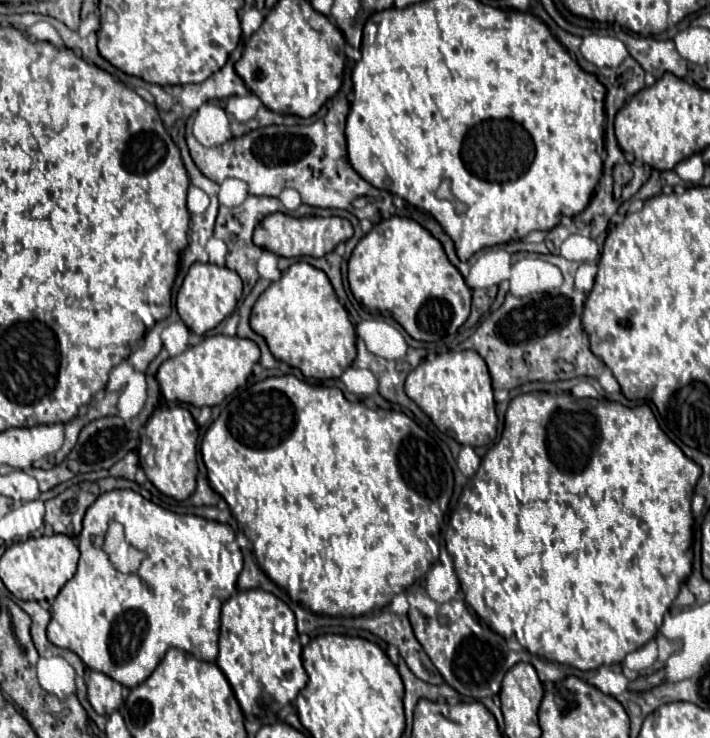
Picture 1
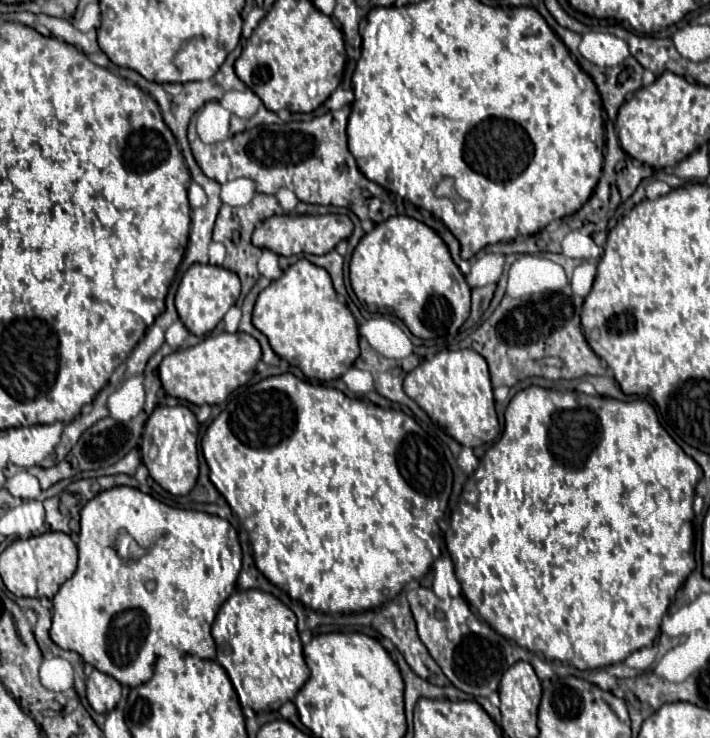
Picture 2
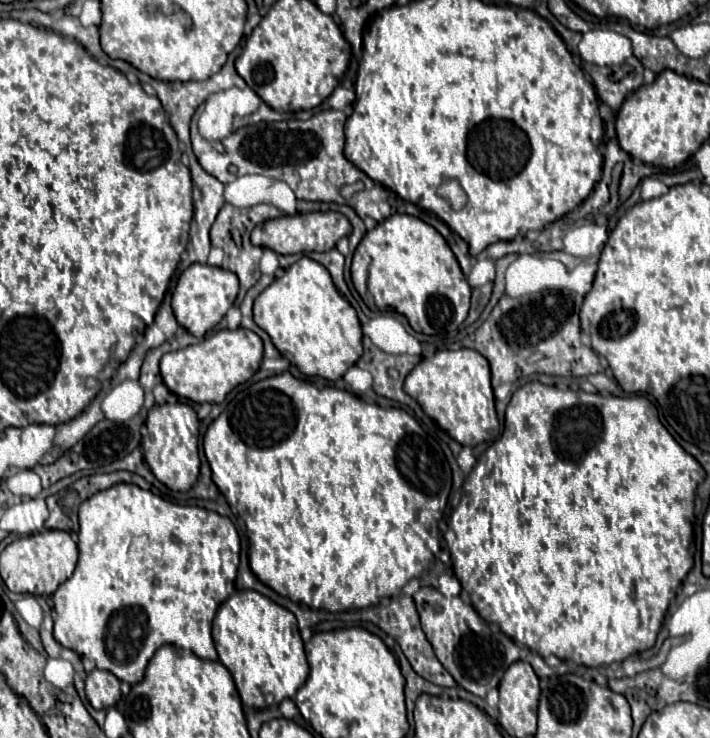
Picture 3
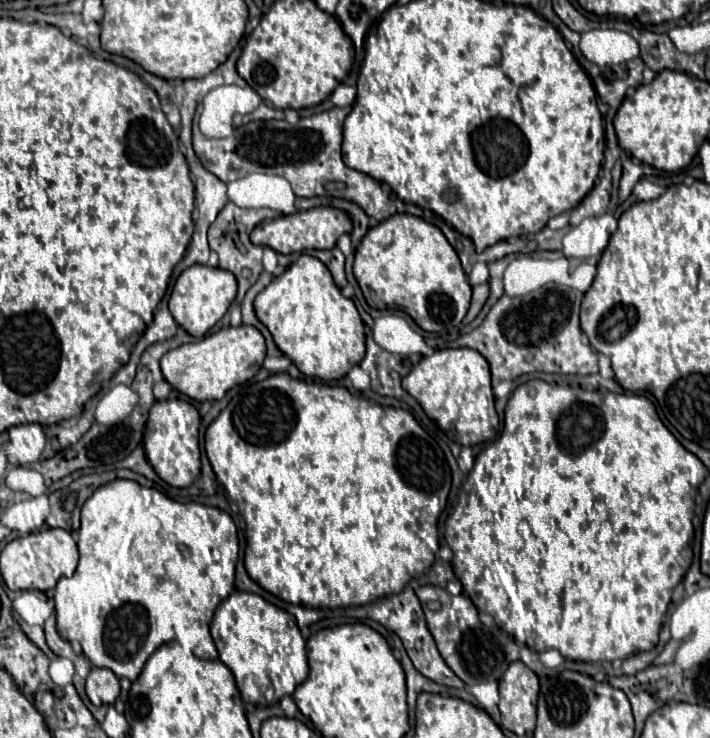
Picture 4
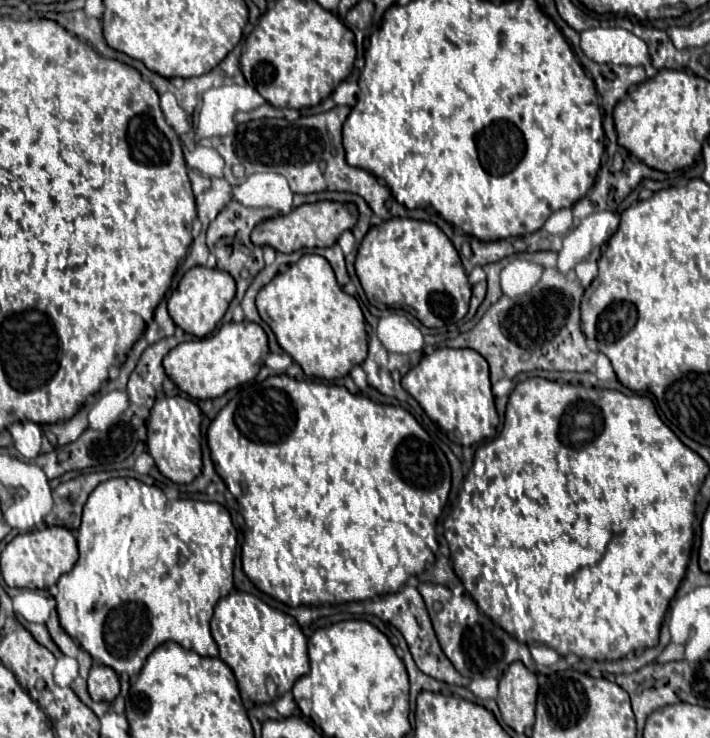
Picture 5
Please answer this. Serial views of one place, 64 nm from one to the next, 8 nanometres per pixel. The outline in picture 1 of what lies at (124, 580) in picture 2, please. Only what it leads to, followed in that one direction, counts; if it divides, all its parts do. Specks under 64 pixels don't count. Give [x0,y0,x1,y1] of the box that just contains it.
[48,490,242,688]

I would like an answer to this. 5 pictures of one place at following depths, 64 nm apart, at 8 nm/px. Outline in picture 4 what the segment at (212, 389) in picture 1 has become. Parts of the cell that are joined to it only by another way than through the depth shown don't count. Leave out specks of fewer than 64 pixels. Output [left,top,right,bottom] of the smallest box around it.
[160,324,266,400]

